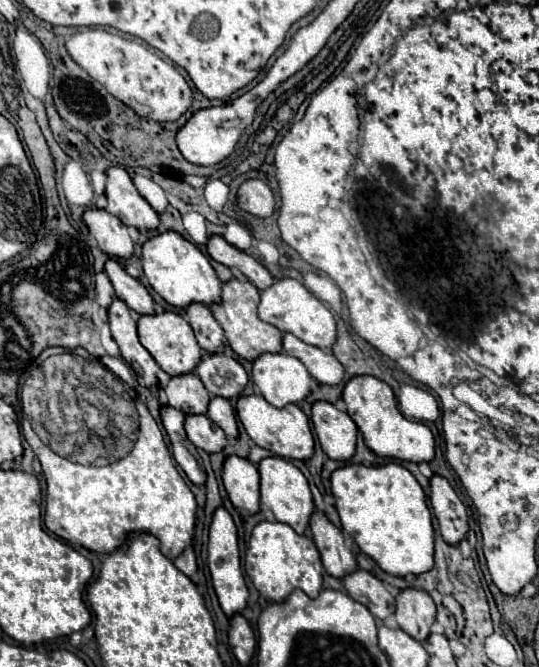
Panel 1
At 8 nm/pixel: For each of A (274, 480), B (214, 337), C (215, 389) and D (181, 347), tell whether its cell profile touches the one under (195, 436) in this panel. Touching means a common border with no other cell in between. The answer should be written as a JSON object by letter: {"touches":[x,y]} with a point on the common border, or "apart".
{"A":"apart","B":"apart","C":"apart","D":"apart"}

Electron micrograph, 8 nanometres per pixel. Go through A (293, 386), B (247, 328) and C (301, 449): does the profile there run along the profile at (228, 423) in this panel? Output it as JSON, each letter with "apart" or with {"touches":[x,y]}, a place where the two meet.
{"A":"apart","B":"apart","C":{"touches":[236,415]}}

